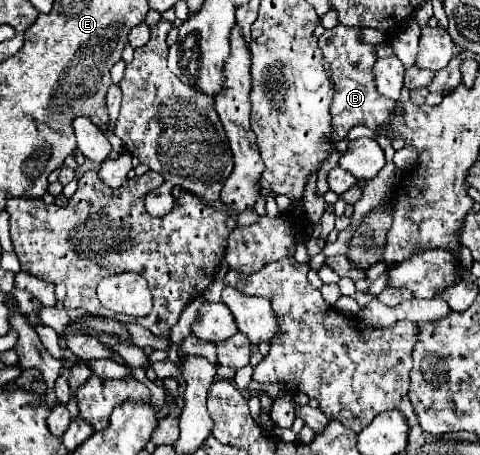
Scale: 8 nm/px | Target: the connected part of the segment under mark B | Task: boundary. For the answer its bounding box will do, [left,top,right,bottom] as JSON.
[319,24,395,142]

